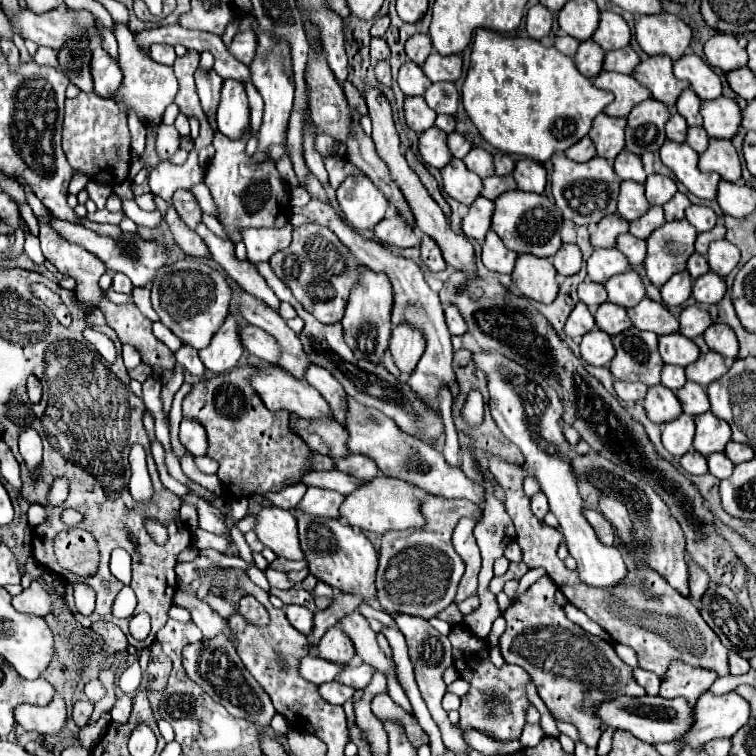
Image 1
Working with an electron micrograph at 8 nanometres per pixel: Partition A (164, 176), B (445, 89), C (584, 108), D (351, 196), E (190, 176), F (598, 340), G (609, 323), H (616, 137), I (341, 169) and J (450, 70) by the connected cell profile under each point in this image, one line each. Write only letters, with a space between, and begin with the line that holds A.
A E
B
C
D
F
G
H
I
J

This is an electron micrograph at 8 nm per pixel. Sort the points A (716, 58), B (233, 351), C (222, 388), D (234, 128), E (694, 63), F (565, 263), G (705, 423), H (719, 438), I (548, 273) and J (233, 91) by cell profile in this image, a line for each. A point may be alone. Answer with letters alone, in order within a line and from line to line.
A
B
C
D J
E
F
G H
I

